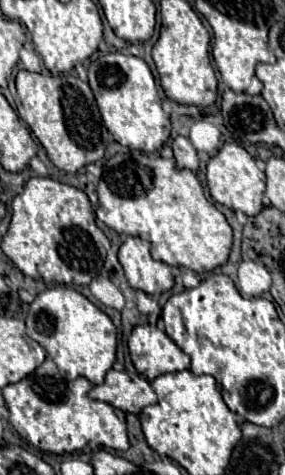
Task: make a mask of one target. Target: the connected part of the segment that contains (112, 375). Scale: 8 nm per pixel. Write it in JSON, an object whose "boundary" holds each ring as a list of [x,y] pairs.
{"boundary":[[[110,369],[102,385],[96,385],[90,391],[90,397],[94,401],[110,403],[112,407],[124,413],[140,413],[144,407],[156,403],[154,395],[150,397],[124,371],[114,371],[114,369]]]}

